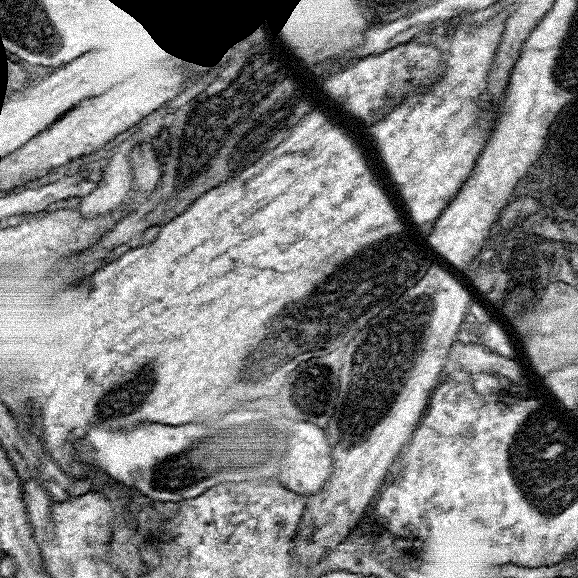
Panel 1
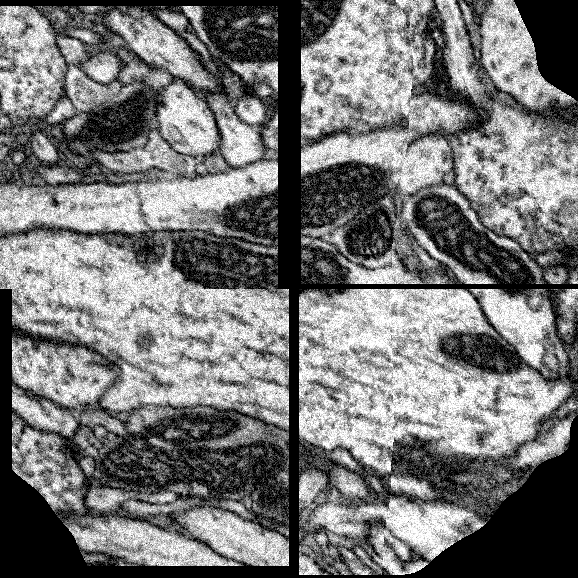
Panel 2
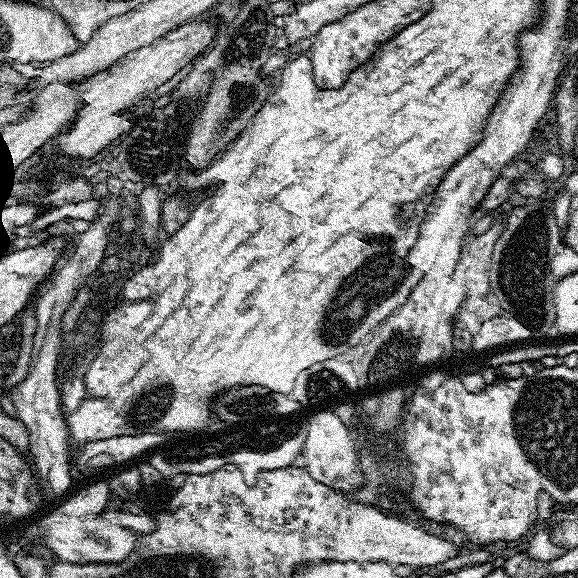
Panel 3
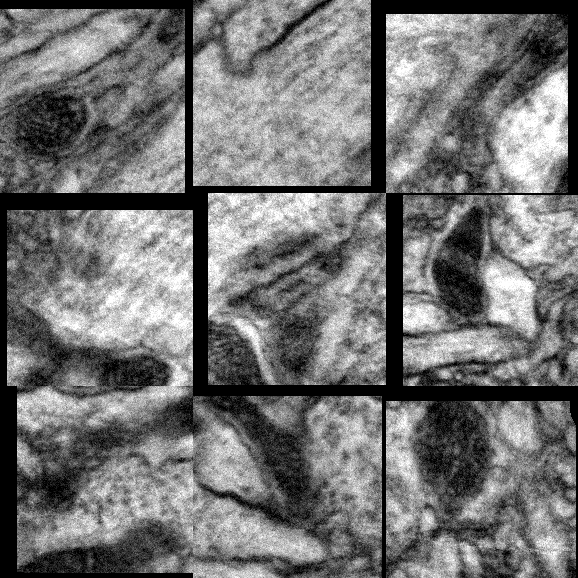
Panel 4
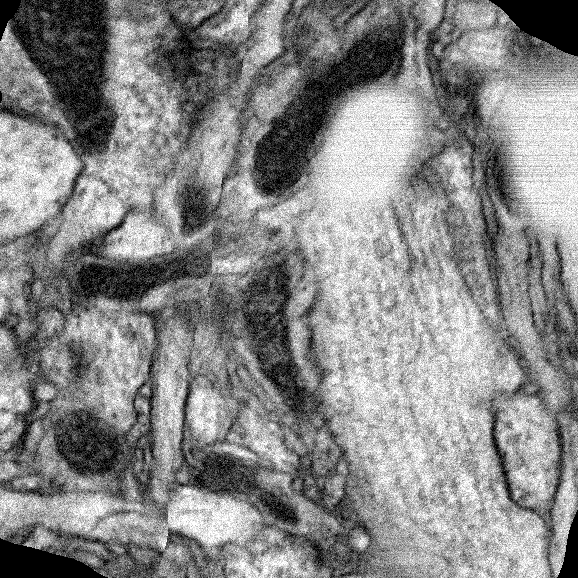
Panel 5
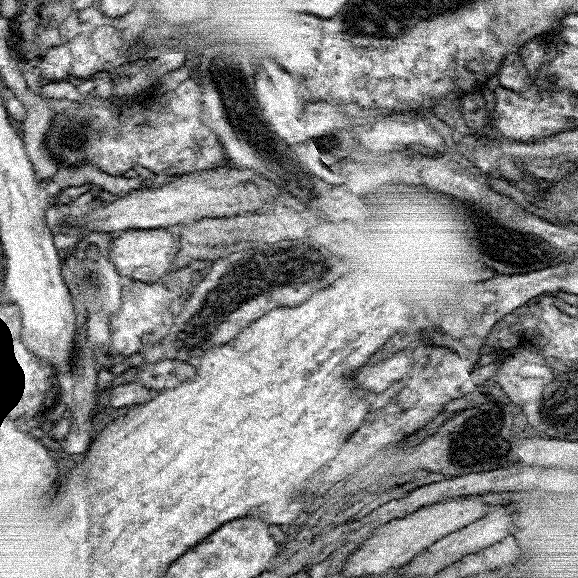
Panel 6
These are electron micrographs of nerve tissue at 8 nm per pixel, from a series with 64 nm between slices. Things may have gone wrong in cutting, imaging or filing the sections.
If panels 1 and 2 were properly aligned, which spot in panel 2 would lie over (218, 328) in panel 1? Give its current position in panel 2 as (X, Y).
(378, 340)

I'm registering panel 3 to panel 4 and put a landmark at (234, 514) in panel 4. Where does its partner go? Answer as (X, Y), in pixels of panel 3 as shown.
(348, 512)

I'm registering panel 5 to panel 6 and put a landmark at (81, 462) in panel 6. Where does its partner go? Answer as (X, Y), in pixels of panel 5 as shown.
(379, 543)

